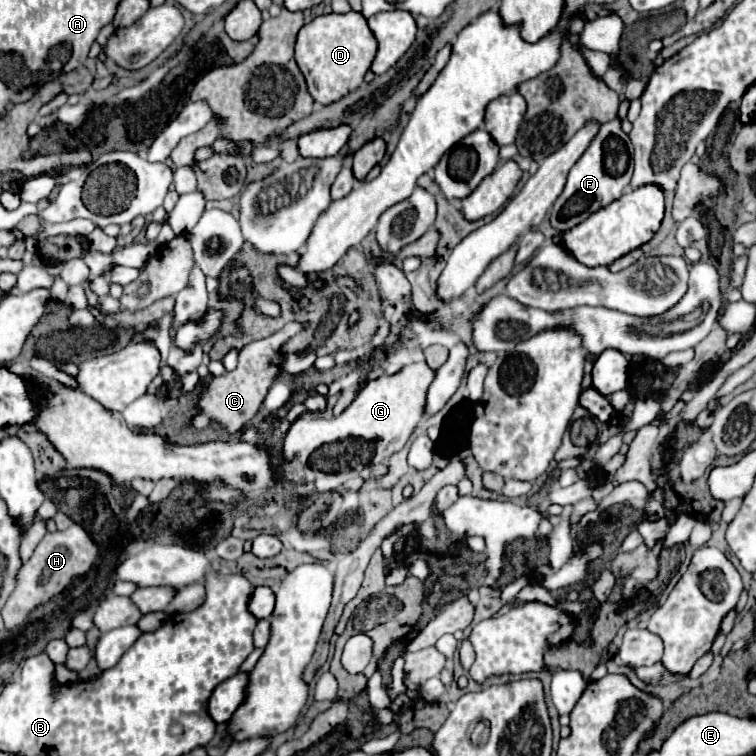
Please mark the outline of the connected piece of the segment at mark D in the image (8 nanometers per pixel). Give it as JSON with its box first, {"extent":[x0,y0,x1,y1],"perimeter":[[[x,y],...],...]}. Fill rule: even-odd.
{"extent":[296,12,376,104],"perimeter":[[[332,12],[314,18],[298,32],[296,40],[296,62],[306,78],[310,96],[320,104],[332,104],[356,90],[364,82],[364,74],[370,70],[376,48],[376,38],[368,28],[366,18],[358,12]]]}

